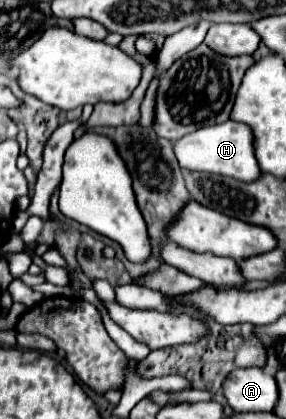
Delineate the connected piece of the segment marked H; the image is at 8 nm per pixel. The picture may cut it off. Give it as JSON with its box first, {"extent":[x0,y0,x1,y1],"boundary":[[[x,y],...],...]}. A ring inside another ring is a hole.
{"extent":[174,120,262,182],"boundary":[[[234,120],[186,134],[178,142],[174,142],[174,154],[180,166],[188,170],[230,176],[242,182],[254,182],[262,174],[262,170],[258,170],[258,160],[254,156],[254,134],[250,132],[250,126]]]}

